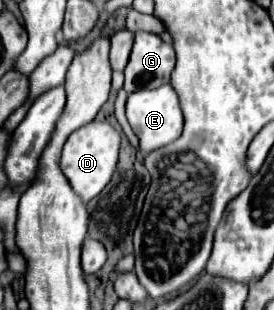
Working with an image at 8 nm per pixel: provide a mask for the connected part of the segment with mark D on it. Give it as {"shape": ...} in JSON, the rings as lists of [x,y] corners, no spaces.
{"shape":[[[93,120],[81,128],[77,128],[65,142],[63,154],[61,154],[61,170],[65,172],[71,188],[81,196],[81,200],[89,202],[95,198],[111,180],[115,168],[117,168],[117,156],[121,146],[121,134],[109,124],[101,120]]]}

